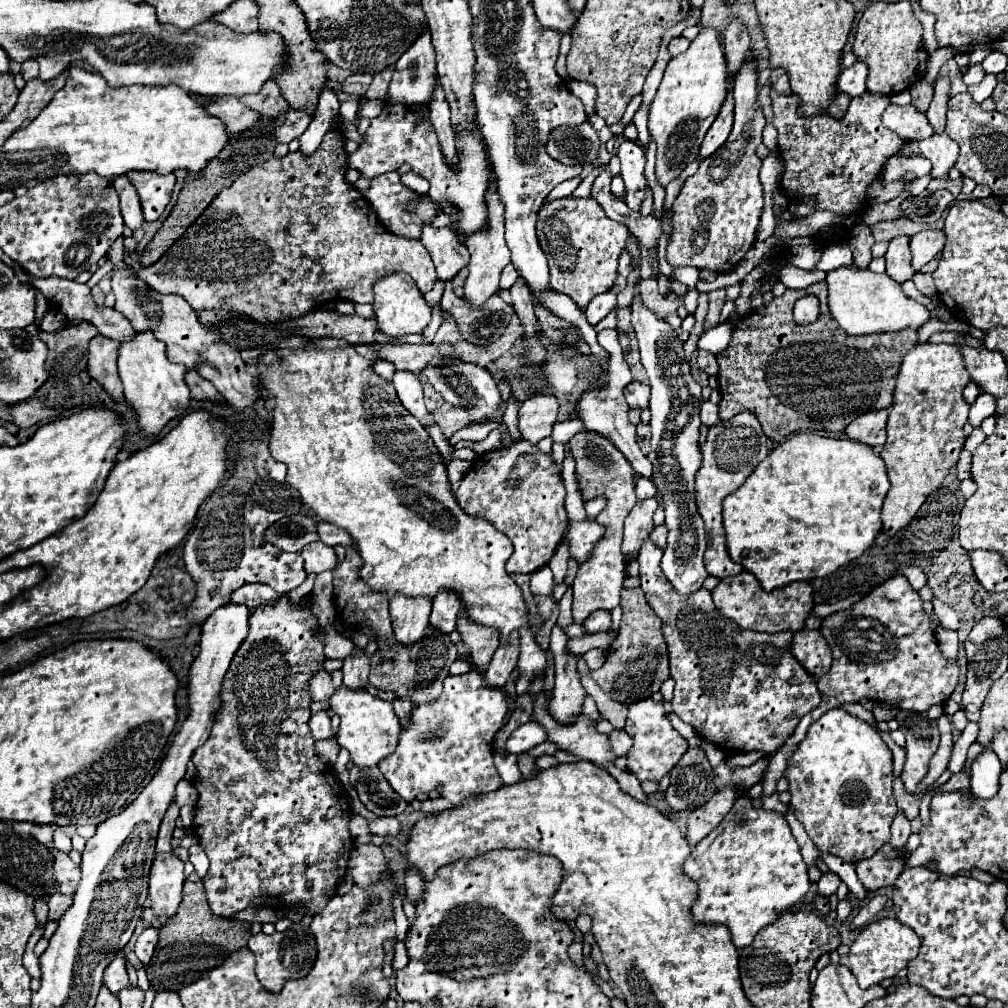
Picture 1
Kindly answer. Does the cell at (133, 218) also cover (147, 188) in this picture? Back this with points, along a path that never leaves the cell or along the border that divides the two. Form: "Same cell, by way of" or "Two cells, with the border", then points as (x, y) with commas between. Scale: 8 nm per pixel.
Two cells, with the border (126, 174), (126, 177), (132, 182), (132, 185), (134, 185), (135, 190), (138, 192), (138, 195), (140, 196), (141, 208), (145, 220)

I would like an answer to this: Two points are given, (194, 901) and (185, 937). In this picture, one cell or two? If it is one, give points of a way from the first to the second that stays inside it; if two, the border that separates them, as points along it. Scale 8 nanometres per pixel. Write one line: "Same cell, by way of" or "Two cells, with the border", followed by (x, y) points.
Same cell, by way of (184, 919)

